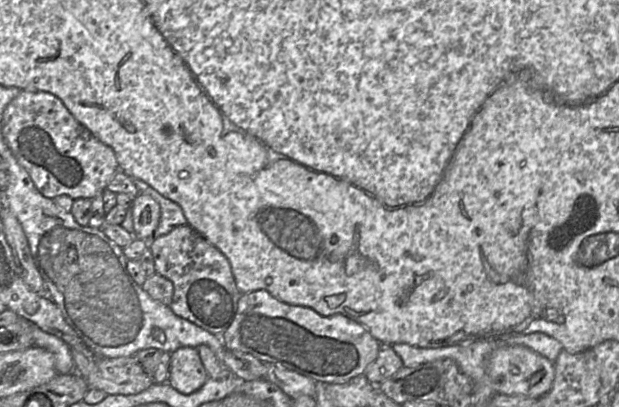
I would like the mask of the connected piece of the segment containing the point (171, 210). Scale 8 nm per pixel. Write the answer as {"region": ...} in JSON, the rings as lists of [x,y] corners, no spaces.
{"region":[[[133,179],[133,181],[138,189],[138,193],[146,193],[147,195],[151,196],[160,206],[161,216],[159,224],[155,229],[152,238],[149,239],[148,242],[150,242],[153,238],[168,234],[177,226],[187,224],[187,219],[178,204],[160,194],[145,182],[139,179]]]}

